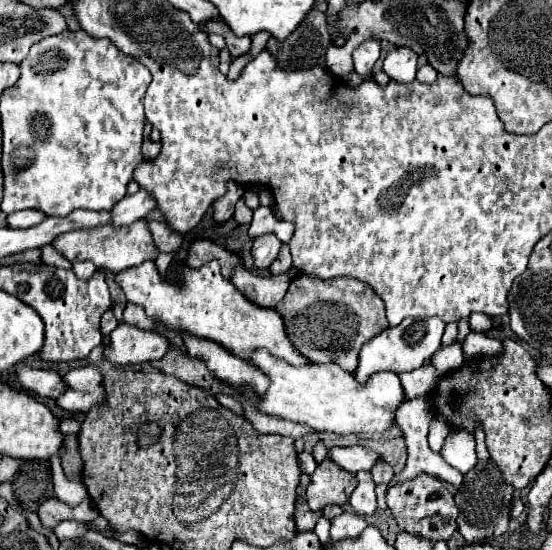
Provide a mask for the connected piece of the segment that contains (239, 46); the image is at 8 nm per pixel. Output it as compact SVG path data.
M233 33L233 49L229 47L231 57L239 57L239 55L247 53L249 47L251 47L251 37L237 37L237 35Z

